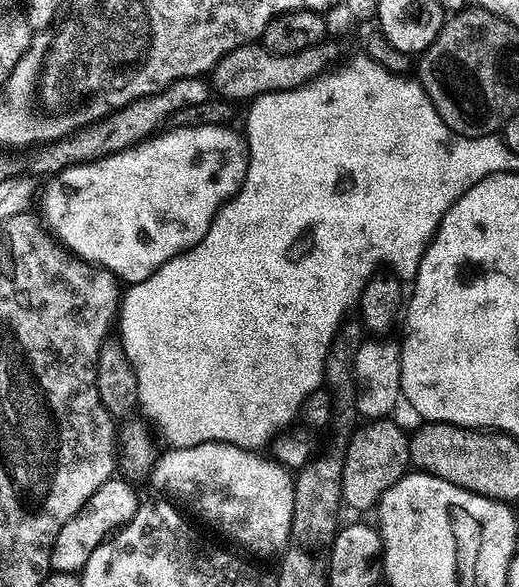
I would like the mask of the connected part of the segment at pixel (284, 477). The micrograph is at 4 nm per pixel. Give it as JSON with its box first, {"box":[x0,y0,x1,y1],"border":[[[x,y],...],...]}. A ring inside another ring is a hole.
{"box":[151,441,295,558],"border":[[[220,441],[166,450],[153,462],[151,482],[161,492],[158,494],[164,495],[186,514],[194,513],[203,524],[222,533],[230,546],[238,545],[233,547],[250,558],[276,558],[284,554],[295,507],[294,474],[290,470],[268,455],[240,449],[238,445],[223,445]]]}

